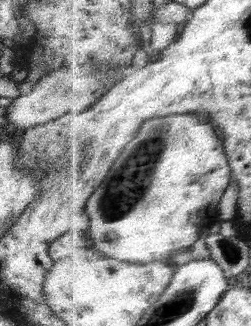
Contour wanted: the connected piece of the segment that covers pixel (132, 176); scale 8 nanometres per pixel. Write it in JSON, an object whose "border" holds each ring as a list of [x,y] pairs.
{"border":[[[170,114],[154,117],[140,129],[138,137],[126,147],[124,155],[114,165],[110,177],[106,177],[102,189],[93,193],[86,212],[91,218],[92,248],[104,257],[112,257],[126,263],[153,264],[170,262],[180,249],[189,249],[200,241],[200,229],[208,221],[210,205],[220,202],[233,183],[233,166],[225,150],[225,141],[218,128],[209,120],[202,121],[195,114]]]}

